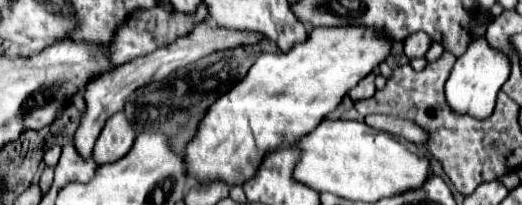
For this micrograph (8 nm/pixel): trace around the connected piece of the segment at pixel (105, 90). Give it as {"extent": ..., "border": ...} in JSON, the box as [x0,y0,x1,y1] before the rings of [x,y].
{"extent":[74,20,266,158],"border":[[[202,20],[200,24],[196,24],[192,28],[192,32],[188,34],[182,34],[178,36],[174,42],[154,50],[152,54],[146,54],[142,58],[134,58],[122,66],[116,66],[114,70],[108,70],[108,72],[102,72],[98,74],[96,78],[90,78],[88,84],[86,84],[86,92],[84,92],[84,100],[86,100],[86,112],[82,114],[82,120],[80,120],[80,126],[74,134],[74,146],[78,150],[78,154],[82,158],[90,158],[92,154],[92,148],[94,148],[94,142],[104,126],[104,122],[110,118],[110,114],[116,114],[122,110],[124,106],[124,98],[128,98],[136,88],[148,84],[148,82],[154,82],[154,80],[162,80],[166,78],[170,72],[182,68],[182,66],[188,66],[212,52],[218,52],[218,50],[228,50],[228,48],[236,48],[236,46],[252,46],[252,44],[258,44],[266,40],[264,34],[256,32],[256,30],[234,30],[234,28],[226,28],[226,26],[220,26],[220,24],[212,24],[208,20]]]}

